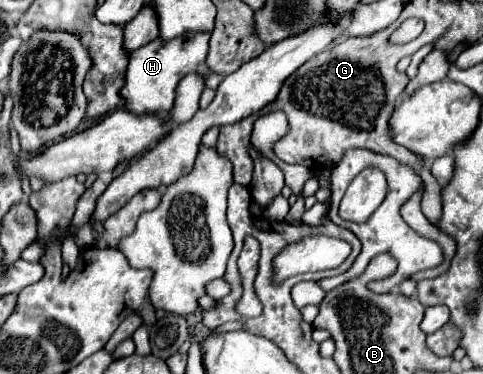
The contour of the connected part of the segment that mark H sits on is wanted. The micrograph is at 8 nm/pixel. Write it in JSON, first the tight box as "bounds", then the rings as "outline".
{"bounds":[122,32,210,116],"outline":[[[186,32],[184,36],[162,40],[156,38],[130,54],[130,64],[126,72],[126,84],[122,88],[122,98],[126,100],[126,110],[136,114],[154,112],[166,116],[174,106],[176,86],[186,74],[198,74],[208,78],[210,68],[206,68],[206,52],[208,52],[210,32]]]}

